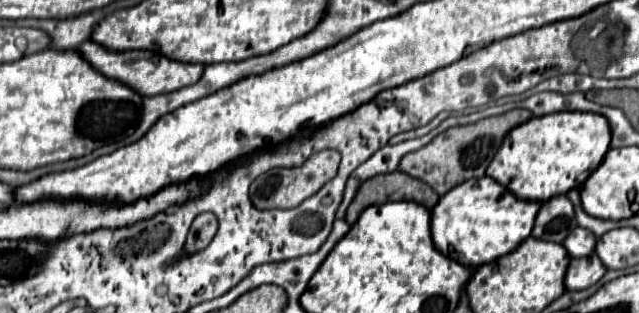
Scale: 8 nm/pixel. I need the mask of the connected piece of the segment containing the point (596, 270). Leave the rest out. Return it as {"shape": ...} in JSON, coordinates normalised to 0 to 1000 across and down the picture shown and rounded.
{"shape":[[[933,812],[914,824],[895,824],[886,869],[886,927],[914,927],[933,907],[945,882],[948,856]]]}

